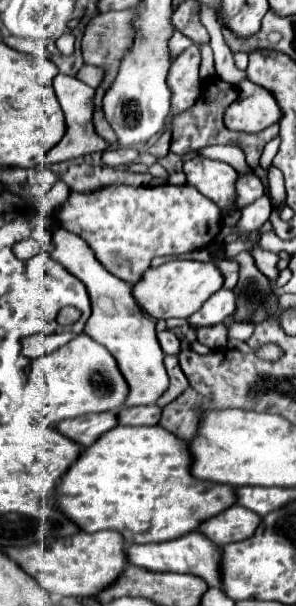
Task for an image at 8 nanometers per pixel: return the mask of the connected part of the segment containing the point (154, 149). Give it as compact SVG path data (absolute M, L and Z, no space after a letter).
M171 116L167 118L167 130L159 136L159 140L151 146L149 152L155 156L155 158L163 158L167 156L169 152L169 142L171 142Z

